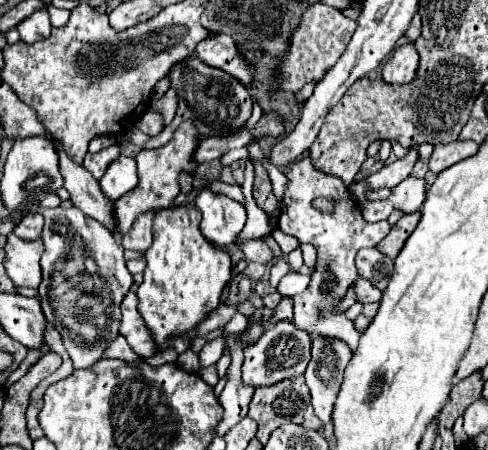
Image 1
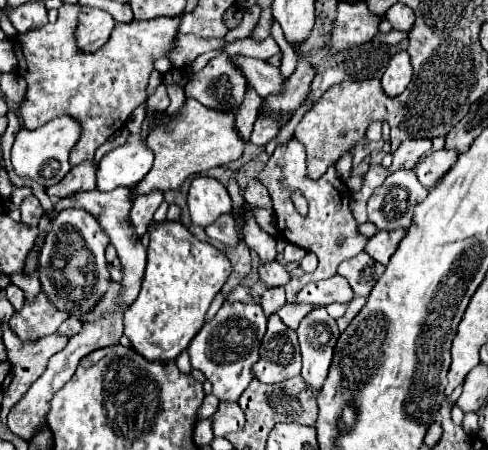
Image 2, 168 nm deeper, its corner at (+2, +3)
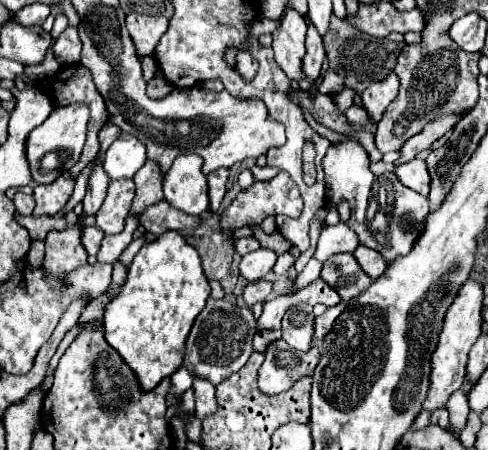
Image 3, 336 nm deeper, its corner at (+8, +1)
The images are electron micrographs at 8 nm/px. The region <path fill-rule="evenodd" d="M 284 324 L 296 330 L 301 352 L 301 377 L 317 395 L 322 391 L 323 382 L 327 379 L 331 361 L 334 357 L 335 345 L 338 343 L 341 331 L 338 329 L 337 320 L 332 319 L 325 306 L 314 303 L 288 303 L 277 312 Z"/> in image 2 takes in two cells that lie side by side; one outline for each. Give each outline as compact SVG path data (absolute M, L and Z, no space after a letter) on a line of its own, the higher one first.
M288 303L277 312L282 318L284 324L292 330L299 327L302 318L311 313L314 308L320 308L323 305L315 305L314 303Z
M325 306L314 308L296 328L301 352L301 377L317 395L327 379L341 331Z

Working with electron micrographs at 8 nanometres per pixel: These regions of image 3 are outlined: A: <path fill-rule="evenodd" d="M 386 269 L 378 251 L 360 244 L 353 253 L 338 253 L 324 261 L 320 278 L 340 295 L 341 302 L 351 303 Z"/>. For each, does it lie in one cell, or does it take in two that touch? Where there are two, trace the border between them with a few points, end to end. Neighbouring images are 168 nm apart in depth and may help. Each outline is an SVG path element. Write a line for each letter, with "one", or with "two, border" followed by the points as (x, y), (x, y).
A: two, border (353, 253), (353, 257), (361, 270), (372, 281)

